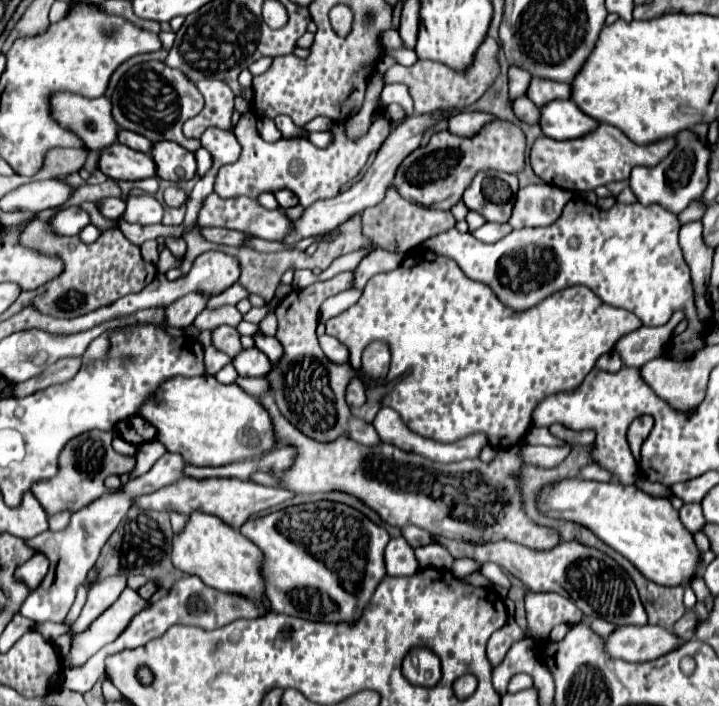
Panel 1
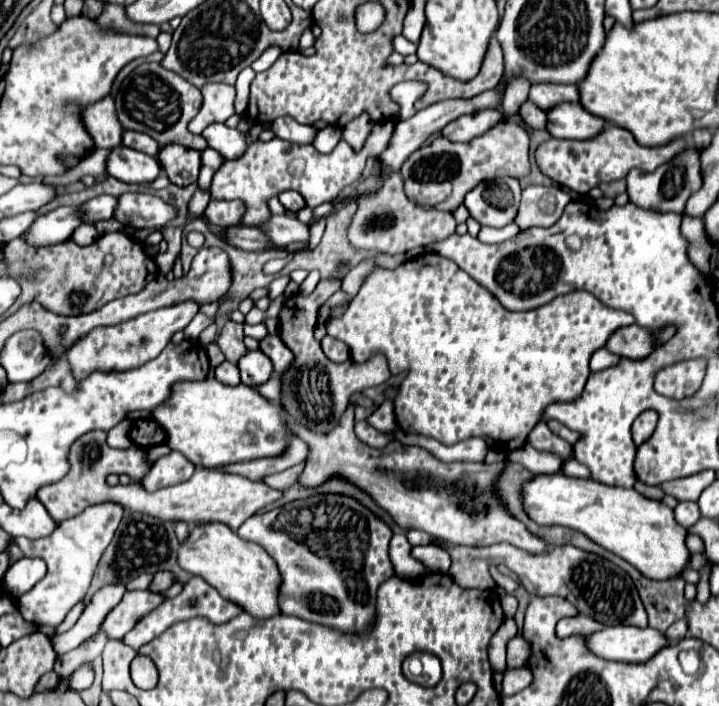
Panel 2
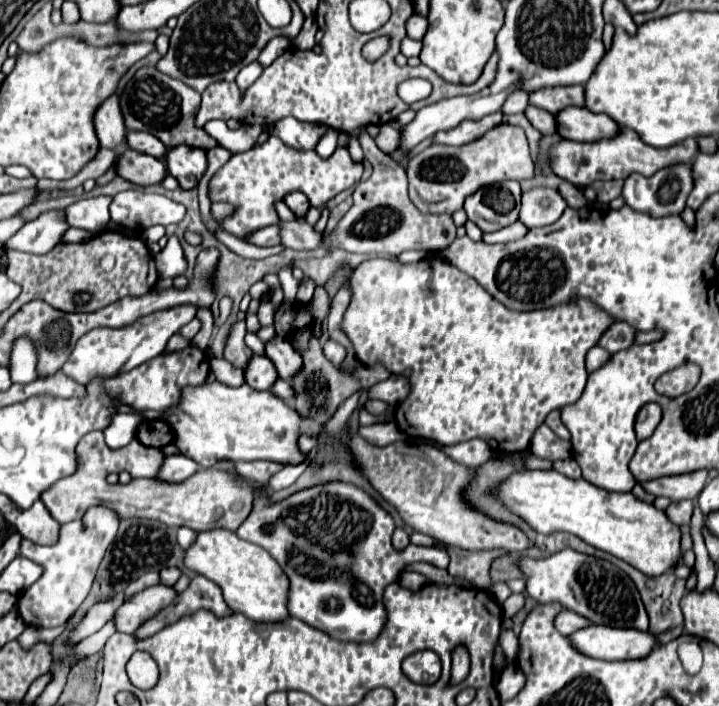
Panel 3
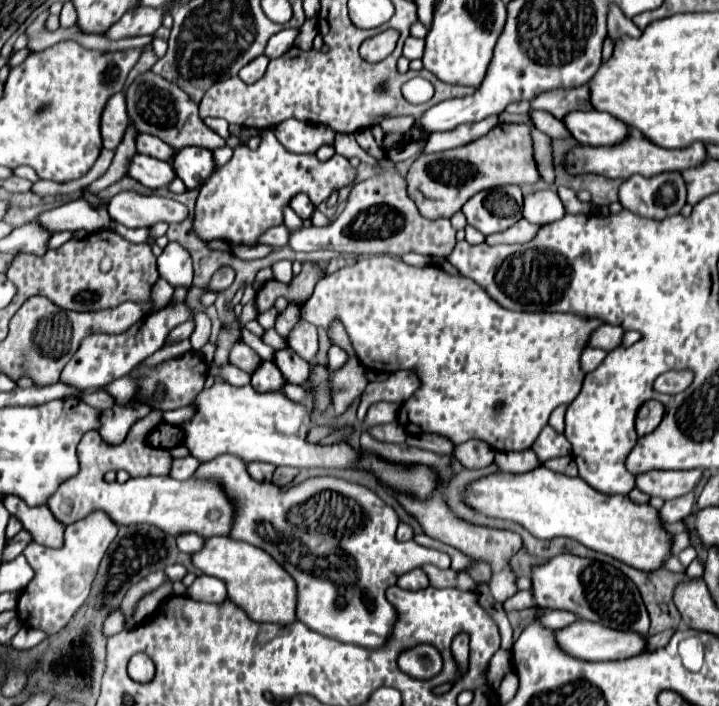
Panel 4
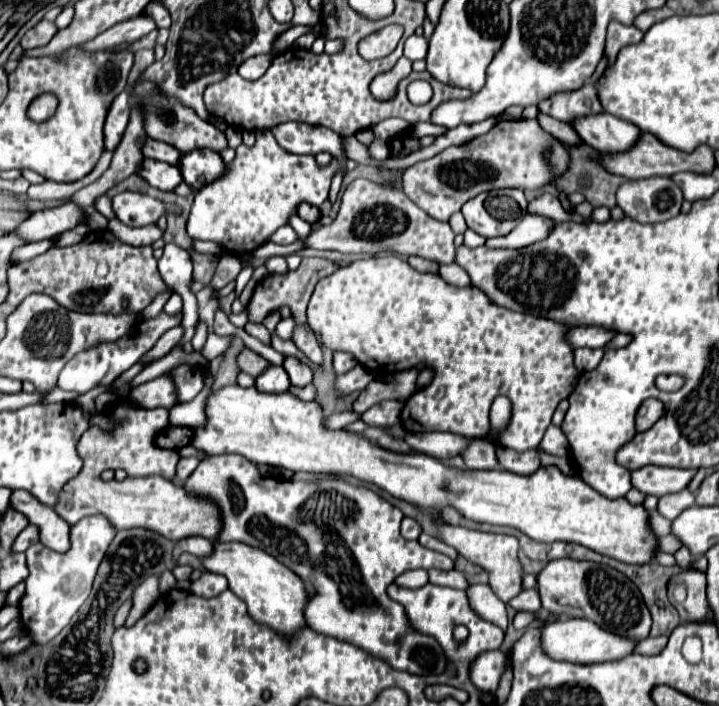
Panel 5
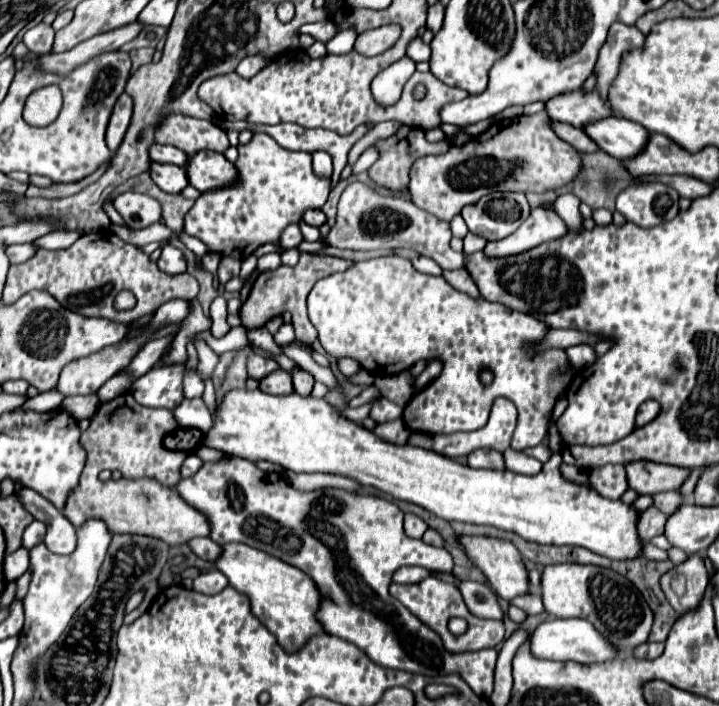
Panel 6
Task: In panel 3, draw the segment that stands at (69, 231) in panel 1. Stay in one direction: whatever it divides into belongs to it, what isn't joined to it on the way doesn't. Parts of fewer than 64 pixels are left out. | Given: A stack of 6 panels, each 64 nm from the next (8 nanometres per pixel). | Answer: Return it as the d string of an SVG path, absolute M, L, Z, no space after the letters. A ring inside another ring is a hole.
M64 210L44 212L44 214L40 214L36 220L26 222L8 242L2 244L2 248L4 248L4 250L12 250L12 248L20 250L20 248L24 248L24 252L40 252L40 254L44 254L44 252L50 252L50 248L54 248L54 246L60 242L60 238L62 238L62 234L64 234L66 230L68 230L68 224L66 224L66 220L64 220Z

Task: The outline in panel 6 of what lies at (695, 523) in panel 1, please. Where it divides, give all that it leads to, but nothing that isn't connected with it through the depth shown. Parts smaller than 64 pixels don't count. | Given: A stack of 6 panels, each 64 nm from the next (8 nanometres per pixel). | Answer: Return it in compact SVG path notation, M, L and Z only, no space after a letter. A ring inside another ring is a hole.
M658 492L658 494L654 494L652 496L652 500L654 500L654 506L658 508L658 510L662 510L664 514L672 514L680 504L682 504L682 496L680 496L680 492Z

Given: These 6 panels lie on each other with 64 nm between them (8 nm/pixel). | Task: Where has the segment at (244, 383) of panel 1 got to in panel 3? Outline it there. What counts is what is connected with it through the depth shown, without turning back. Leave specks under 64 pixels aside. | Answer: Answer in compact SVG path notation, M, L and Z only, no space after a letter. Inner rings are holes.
M278 378L274 383L271 392L283 400L288 400L293 397L295 393L291 383L289 381L284 381L281 378Z

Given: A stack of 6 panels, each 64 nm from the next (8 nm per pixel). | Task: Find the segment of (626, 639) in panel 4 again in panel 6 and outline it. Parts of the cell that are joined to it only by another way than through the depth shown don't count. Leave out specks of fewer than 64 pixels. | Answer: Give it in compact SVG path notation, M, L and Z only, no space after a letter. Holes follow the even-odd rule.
M548 618L544 620L532 634L530 634L530 652L536 658L544 660L574 660L580 664L594 664L594 662L606 662L616 656L612 646L596 632L588 620L560 620L560 618Z

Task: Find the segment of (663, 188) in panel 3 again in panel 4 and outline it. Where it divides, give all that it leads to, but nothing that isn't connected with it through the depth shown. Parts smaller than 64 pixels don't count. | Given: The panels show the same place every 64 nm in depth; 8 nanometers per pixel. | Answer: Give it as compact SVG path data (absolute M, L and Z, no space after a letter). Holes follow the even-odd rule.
M664 172L652 178L632 176L622 182L618 200L636 216L664 220L680 214L686 204L686 186L680 172Z

